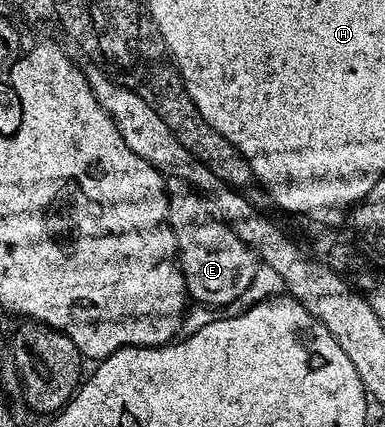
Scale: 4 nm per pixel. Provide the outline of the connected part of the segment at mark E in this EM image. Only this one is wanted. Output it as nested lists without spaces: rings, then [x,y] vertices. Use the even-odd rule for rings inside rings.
[[[168,177],[165,191],[169,195],[169,224],[175,233],[188,298],[198,299],[209,307],[236,304],[259,270],[256,253],[246,243],[239,241],[237,234],[213,214],[208,202],[191,185],[187,185],[187,181]]]

